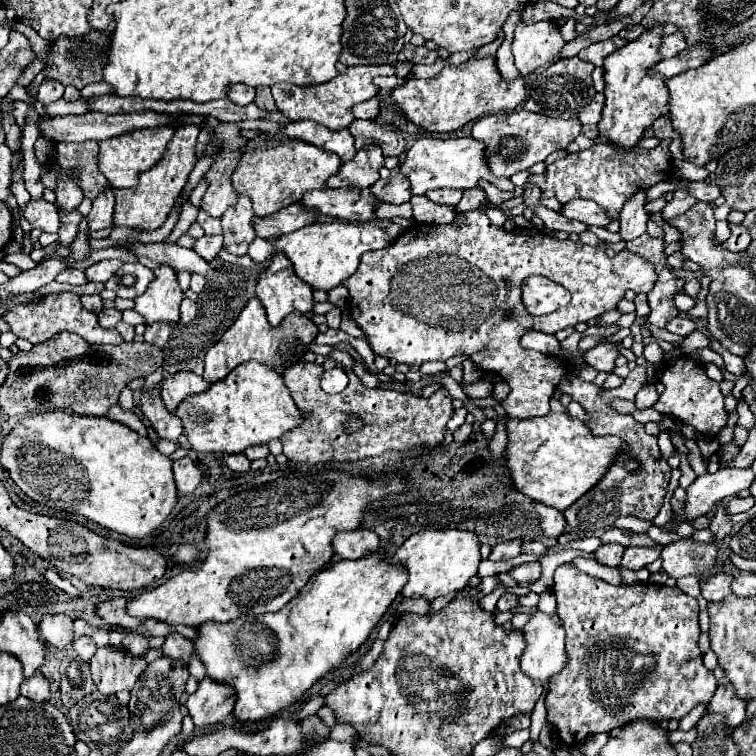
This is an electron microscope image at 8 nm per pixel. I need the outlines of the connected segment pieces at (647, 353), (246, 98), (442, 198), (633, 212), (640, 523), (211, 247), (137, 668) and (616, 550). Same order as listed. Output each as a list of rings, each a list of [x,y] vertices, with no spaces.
[[[648,344],[644,348],[644,360],[648,364],[660,364],[662,362],[662,356],[664,356],[664,352],[662,352],[662,348],[658,344]]]
[[[234,84],[234,86],[228,90],[228,98],[230,98],[234,104],[246,106],[246,104],[254,102],[254,88],[252,88],[252,86],[246,86],[246,84]]]
[[[452,188],[430,190],[426,192],[426,196],[436,204],[458,204],[458,200],[462,198],[462,190],[452,190]]]
[[[640,190],[626,202],[626,206],[620,214],[622,240],[632,240],[632,238],[638,238],[640,234],[646,232],[648,214],[644,210],[644,198],[646,198],[646,190]]]
[[[620,516],[620,518],[616,520],[614,526],[625,530],[631,530],[636,533],[645,533],[651,525],[651,522],[646,522],[635,516]]]
[[[218,234],[218,236],[202,236],[194,244],[194,252],[198,252],[206,262],[212,262],[218,256],[220,250],[222,250],[222,234]]]
[[[98,648],[90,660],[92,680],[102,694],[116,694],[120,690],[132,690],[136,680],[146,668],[144,658],[128,656],[126,652],[112,648]]]
[[[616,542],[600,544],[600,546],[594,550],[594,560],[596,560],[598,564],[602,564],[602,566],[614,568],[614,566],[620,564],[622,552],[624,552],[624,546],[622,546],[622,544],[616,544]]]

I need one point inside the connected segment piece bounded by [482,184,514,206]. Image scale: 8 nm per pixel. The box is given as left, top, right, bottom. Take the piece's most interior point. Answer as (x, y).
(496, 197)

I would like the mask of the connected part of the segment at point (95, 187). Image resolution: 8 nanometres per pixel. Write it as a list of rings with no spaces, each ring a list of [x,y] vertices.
[[[94,140],[84,144],[56,144],[56,156],[42,166],[42,184],[54,190],[62,170],[78,170],[84,196],[94,200],[108,186],[108,180],[98,170],[96,156],[98,142]]]

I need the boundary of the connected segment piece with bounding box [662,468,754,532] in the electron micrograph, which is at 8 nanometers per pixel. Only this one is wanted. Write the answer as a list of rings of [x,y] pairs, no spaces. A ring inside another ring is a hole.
[[[720,468],[714,474],[698,476],[696,482],[686,490],[686,502],[682,510],[682,518],[672,516],[668,524],[662,526],[662,532],[674,532],[682,522],[694,522],[698,516],[706,516],[714,504],[722,498],[736,496],[750,488],[754,482],[754,472],[750,468]]]

